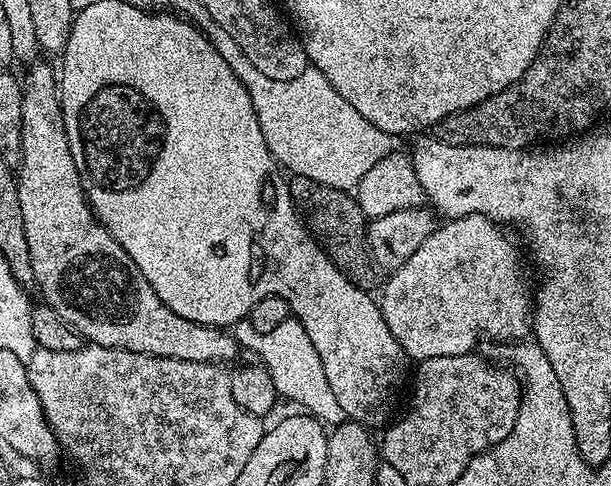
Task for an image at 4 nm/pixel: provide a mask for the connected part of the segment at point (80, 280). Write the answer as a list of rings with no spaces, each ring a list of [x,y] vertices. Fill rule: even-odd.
[[[34,63],[28,66],[29,78],[24,78],[23,88],[23,147],[17,178],[19,211],[23,211],[23,230],[26,235],[30,263],[34,271],[33,280],[41,288],[44,304],[50,305],[69,326],[77,330],[86,342],[105,348],[121,348],[136,353],[146,353],[167,359],[184,361],[211,361],[226,363],[239,354],[237,340],[232,332],[221,327],[200,325],[188,321],[168,309],[155,295],[147,279],[135,267],[135,263],[123,251],[123,247],[110,235],[93,212],[89,198],[85,196],[75,159],[71,159],[72,147],[67,143],[65,120],[61,114],[59,81],[55,69],[49,65]]]

